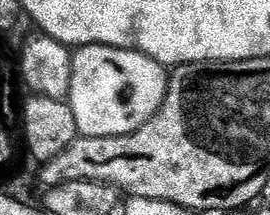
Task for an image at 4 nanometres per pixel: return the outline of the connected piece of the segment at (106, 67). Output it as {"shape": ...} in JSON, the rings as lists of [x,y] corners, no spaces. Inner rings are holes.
{"shape":[[[80,46],[73,51],[74,71],[68,103],[75,113],[78,133],[84,138],[124,136],[136,132],[146,122],[151,122],[166,103],[172,82],[166,79],[167,67],[146,54],[135,50],[120,50],[117,46]]]}

